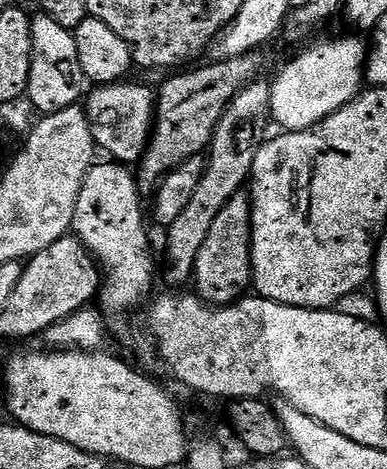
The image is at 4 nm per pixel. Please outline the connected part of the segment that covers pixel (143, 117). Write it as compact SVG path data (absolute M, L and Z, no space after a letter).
M129 81L101 84L90 89L84 99L83 109L89 117L94 143L100 149L102 146L110 159L122 164L137 164L145 155L155 121L155 90L154 87L152 90L149 86Z

